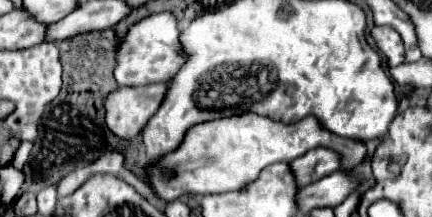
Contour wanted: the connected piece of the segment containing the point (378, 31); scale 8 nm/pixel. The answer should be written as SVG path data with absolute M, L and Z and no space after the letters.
M373 27L371 37L373 37L377 49L387 57L389 67L403 63L403 59L405 59L403 41L401 41L401 35L393 27Z

